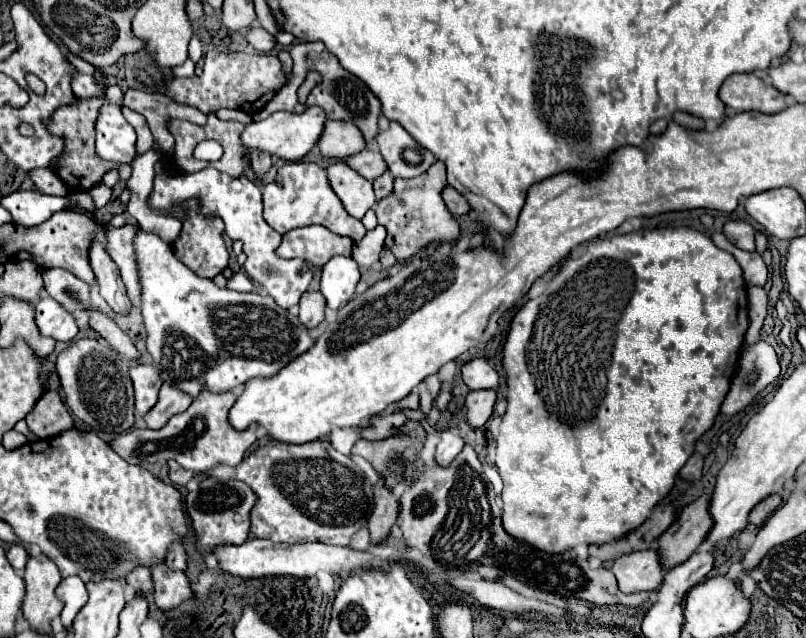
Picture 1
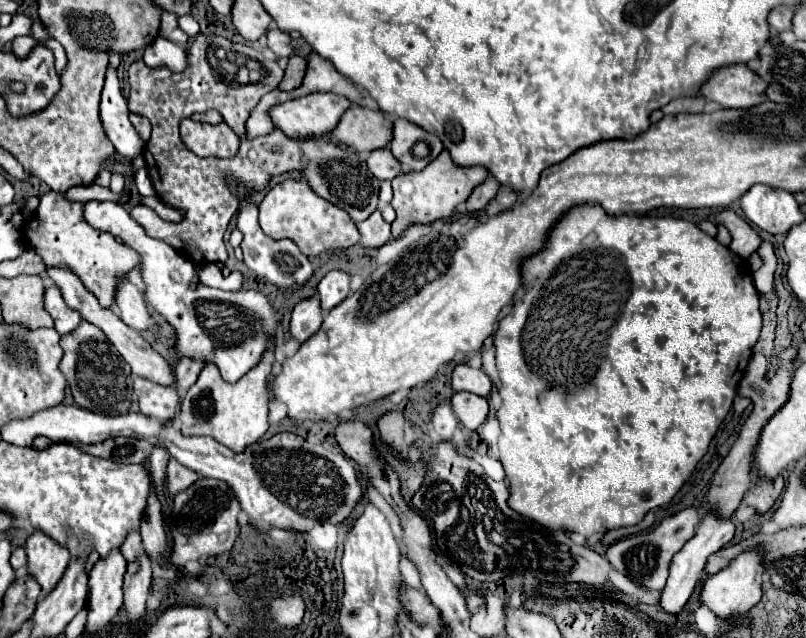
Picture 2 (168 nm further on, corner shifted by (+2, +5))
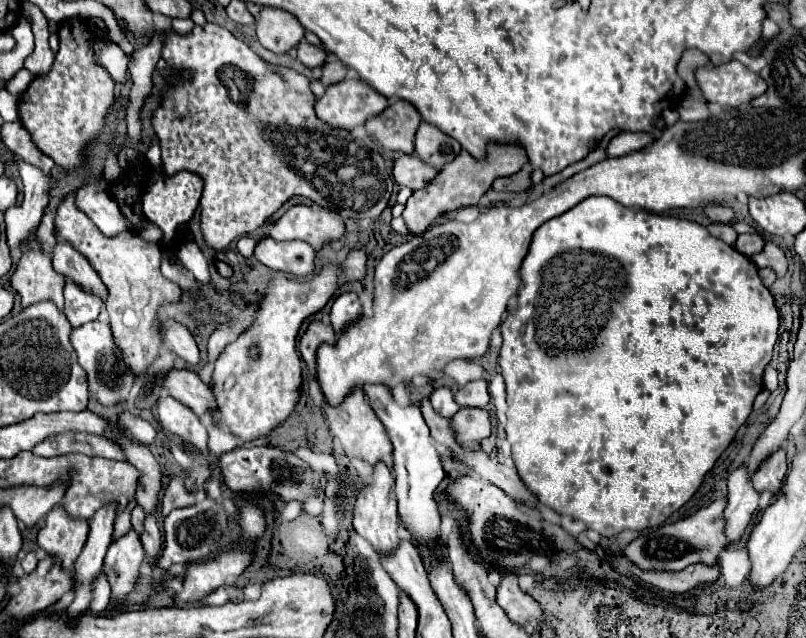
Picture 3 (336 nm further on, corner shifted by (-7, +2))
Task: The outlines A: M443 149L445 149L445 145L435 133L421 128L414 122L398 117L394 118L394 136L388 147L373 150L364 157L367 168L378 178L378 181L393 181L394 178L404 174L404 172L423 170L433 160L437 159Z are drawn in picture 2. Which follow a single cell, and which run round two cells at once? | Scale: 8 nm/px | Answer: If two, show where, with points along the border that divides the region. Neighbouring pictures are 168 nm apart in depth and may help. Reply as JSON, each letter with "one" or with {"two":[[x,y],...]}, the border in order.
{"A":{"two":[[388,146],[392,155],[405,171]]}}

